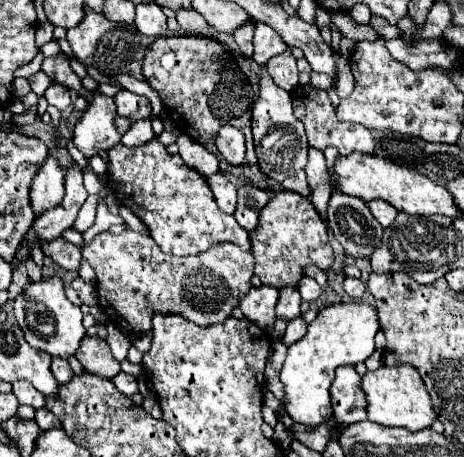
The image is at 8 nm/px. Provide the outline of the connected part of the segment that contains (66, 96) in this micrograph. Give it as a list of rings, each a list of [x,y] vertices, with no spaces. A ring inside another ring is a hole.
[[[54,83],[52,87],[48,87],[48,89],[46,89],[46,93],[44,93],[44,97],[46,97],[48,105],[58,107],[60,111],[68,109],[68,107],[70,107],[70,103],[72,103],[68,89],[66,89],[66,87],[62,87],[62,85],[58,85],[58,83]]]

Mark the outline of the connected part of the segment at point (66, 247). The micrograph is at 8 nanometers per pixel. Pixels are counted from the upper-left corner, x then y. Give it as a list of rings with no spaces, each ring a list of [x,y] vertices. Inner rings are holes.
[[[60,235],[56,239],[38,239],[42,251],[46,257],[50,257],[56,265],[60,265],[62,269],[66,271],[72,271],[76,273],[80,269],[80,261],[82,261],[82,255],[80,255],[80,249],[78,247],[70,247],[70,243]]]

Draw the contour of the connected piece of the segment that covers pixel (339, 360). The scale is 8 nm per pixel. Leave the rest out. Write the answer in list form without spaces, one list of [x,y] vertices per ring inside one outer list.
[[[342,301],[328,309],[322,309],[318,317],[308,325],[308,333],[288,347],[286,361],[280,371],[284,385],[284,409],[300,425],[316,427],[332,417],[330,383],[334,381],[334,369],[340,365],[356,365],[366,361],[374,353],[374,337],[380,331],[378,313],[368,303]]]

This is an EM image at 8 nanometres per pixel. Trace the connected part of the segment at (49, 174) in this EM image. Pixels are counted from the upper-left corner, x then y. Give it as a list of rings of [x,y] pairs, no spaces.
[[[48,155],[30,185],[30,201],[32,201],[34,213],[48,211],[50,207],[54,207],[54,203],[60,203],[62,195],[64,195],[62,165],[58,163],[58,159]]]

